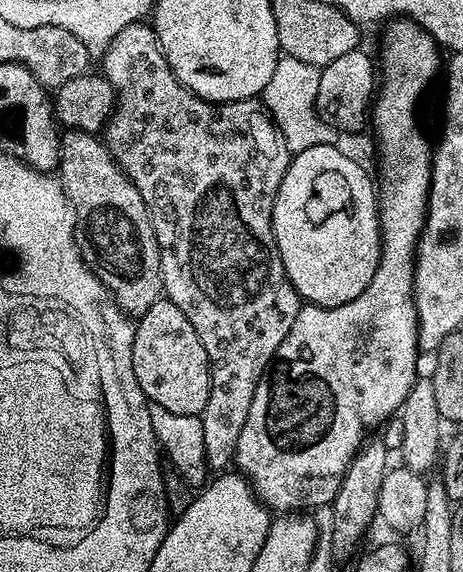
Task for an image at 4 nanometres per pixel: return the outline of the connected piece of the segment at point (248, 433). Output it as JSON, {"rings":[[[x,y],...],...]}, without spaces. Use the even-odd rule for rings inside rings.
{"rings":[[[392,18],[383,25],[384,45],[380,48],[380,60],[378,56],[378,68],[382,73],[382,79],[378,84],[378,91],[374,96],[374,103],[370,109],[370,128],[376,131],[374,136],[374,148],[380,151],[382,162],[382,172],[384,174],[384,185],[381,183],[378,188],[378,211],[380,213],[380,261],[378,270],[374,270],[374,278],[354,302],[346,302],[342,306],[333,308],[323,308],[317,304],[308,302],[298,310],[298,318],[294,318],[294,326],[290,326],[290,334],[286,334],[286,339],[282,346],[278,346],[276,357],[272,359],[268,369],[264,371],[264,377],[258,382],[258,390],[254,390],[254,402],[250,402],[250,414],[246,414],[246,426],[242,426],[242,435],[238,437],[236,447],[235,467],[239,475],[243,476],[252,486],[252,491],[256,493],[260,503],[265,508],[276,514],[292,514],[297,510],[315,510],[331,505],[332,499],[338,494],[342,486],[342,478],[350,466],[350,462],[356,457],[366,437],[369,435],[368,428],[383,425],[389,418],[395,417],[401,406],[404,404],[406,394],[417,382],[416,359],[422,356],[420,343],[418,342],[418,318],[416,317],[416,303],[412,297],[412,277],[416,271],[416,245],[420,242],[420,235],[424,229],[424,218],[428,207],[428,191],[432,185],[432,154],[433,145],[428,144],[424,137],[424,132],[420,129],[420,124],[416,121],[416,103],[424,96],[424,91],[432,84],[432,79],[436,75],[441,75],[442,60],[440,55],[442,49],[437,44],[429,32],[415,20],[407,18]]]}

